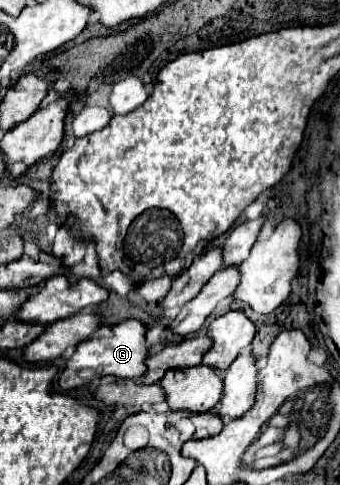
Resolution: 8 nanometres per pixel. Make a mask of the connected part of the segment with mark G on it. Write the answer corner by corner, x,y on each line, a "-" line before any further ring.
126,319
120,321
112,327
112,335
110,337
100,337
100,339
86,339
82,341
74,355
66,361
64,371
60,373
58,385
60,389
68,391
68,389
76,389
84,383
84,379
80,379
76,373
78,369
94,369
96,377
102,375
114,375
114,377
124,377
124,379
140,379
144,375
144,359
148,355
148,347
146,347
146,329
140,321
136,319

